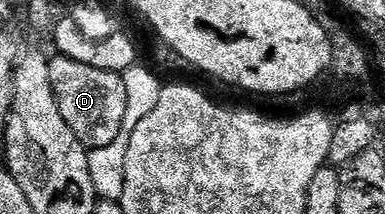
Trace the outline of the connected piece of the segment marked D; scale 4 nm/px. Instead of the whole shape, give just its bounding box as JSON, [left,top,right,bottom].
[48,53,126,149]

